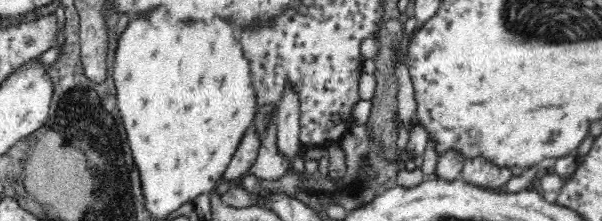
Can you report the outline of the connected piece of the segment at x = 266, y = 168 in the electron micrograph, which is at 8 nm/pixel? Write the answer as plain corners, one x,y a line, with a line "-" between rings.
270,121
266,134
260,141
261,145
258,151
258,156
251,166
251,173
261,179
279,179
292,169
287,164
287,160
279,154
277,150
277,140
275,140
275,121

